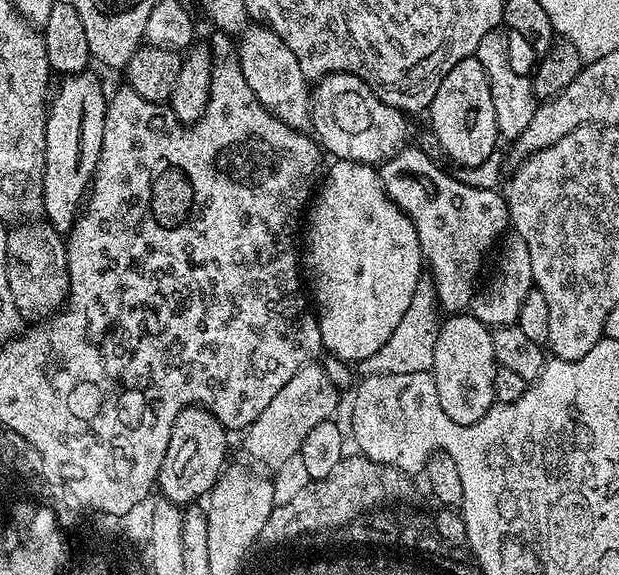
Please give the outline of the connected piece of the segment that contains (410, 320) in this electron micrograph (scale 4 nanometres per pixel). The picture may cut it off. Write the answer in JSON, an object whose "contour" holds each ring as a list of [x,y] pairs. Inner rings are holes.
{"contour":[[[425,273],[419,278],[417,288],[413,293],[412,302],[405,311],[404,318],[397,323],[393,335],[385,341],[380,351],[361,360],[356,364],[355,371],[360,378],[373,375],[408,374],[416,371],[429,371],[433,363],[433,351],[436,350],[436,335],[441,317],[438,301],[436,299],[436,287],[430,274]]]}

